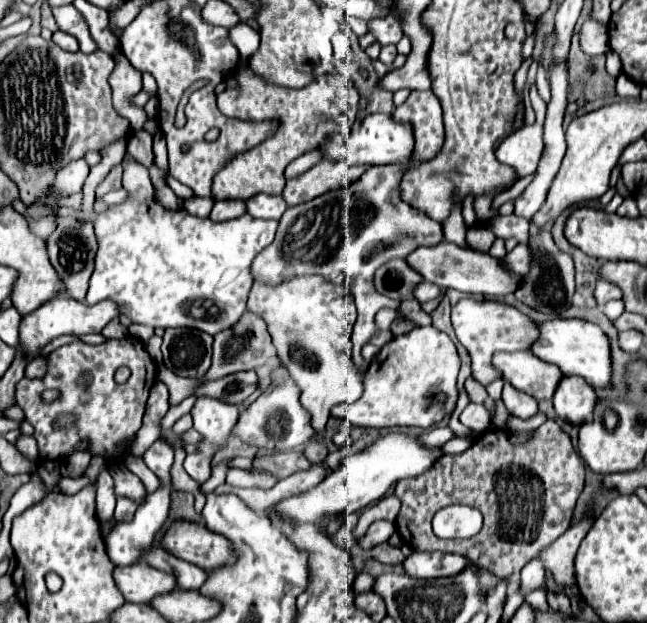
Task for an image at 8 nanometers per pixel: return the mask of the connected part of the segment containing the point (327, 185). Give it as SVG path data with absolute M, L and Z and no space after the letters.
M321 161L315 167L311 167L309 171L293 177L287 181L285 189L283 189L283 197L287 201L287 205L299 205L305 201L311 201L327 191L333 189L341 189L345 185L349 185L351 181L357 181L365 171L369 169L369 165L345 165L345 161Z

